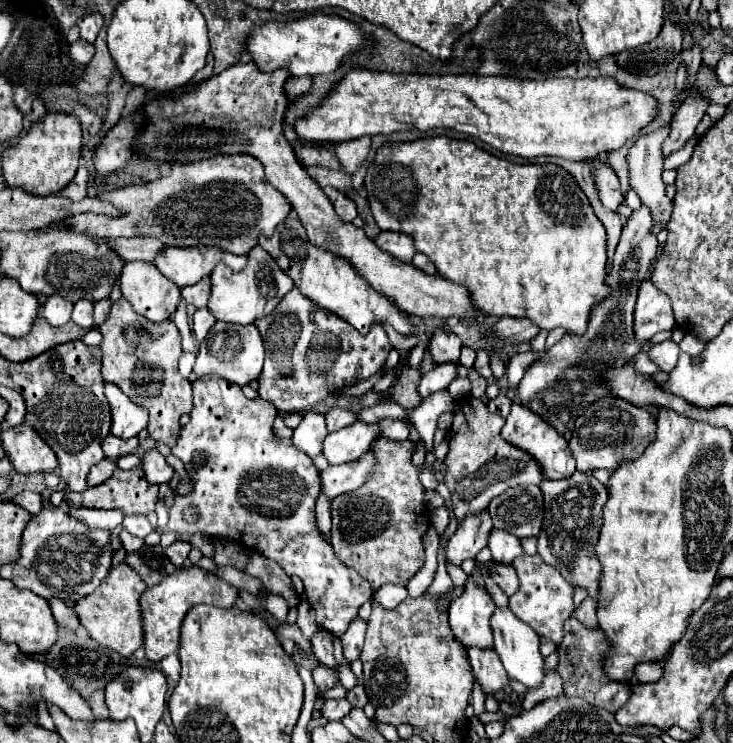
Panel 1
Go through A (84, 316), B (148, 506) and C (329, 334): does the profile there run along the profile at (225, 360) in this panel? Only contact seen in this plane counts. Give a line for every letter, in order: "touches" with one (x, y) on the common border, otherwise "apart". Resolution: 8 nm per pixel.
A: apart
B: apart
C: touches (263, 346)

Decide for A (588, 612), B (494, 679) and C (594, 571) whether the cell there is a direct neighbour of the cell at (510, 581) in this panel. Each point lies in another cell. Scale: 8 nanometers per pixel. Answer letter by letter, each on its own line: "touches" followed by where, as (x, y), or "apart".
A: apart
B: apart
C: apart

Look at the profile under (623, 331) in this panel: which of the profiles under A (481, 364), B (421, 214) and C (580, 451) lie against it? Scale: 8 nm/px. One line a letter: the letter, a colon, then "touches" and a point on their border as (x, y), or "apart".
A: apart
B: touches (595, 307)
C: touches (591, 406)

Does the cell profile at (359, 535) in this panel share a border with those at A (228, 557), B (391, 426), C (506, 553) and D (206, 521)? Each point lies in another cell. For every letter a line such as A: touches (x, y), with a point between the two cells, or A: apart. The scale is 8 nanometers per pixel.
A: apart
B: touches (392, 438)
C: apart
D: touches (350, 567)

